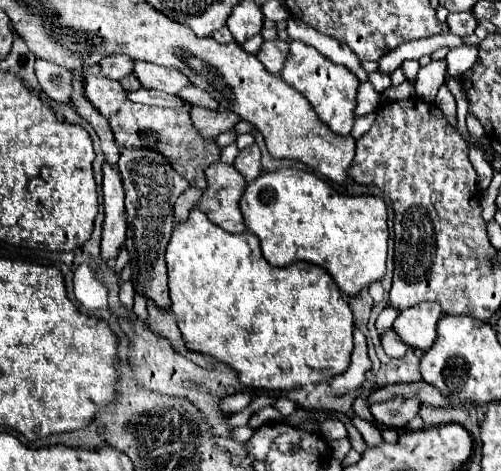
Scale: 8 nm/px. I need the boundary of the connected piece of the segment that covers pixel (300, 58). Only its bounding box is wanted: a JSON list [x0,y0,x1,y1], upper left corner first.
[281,41,357,135]

